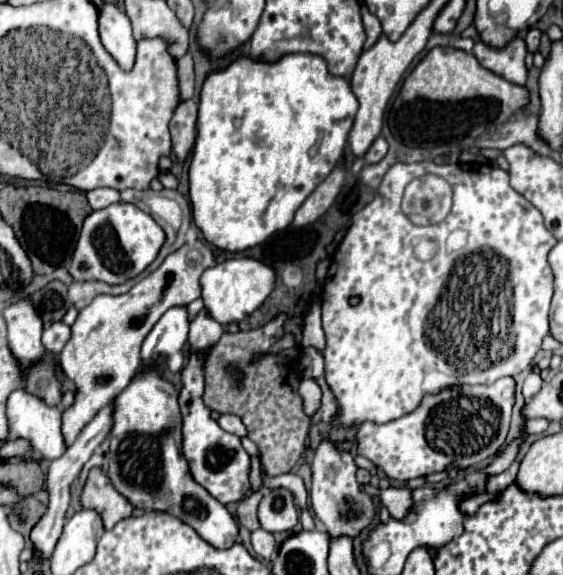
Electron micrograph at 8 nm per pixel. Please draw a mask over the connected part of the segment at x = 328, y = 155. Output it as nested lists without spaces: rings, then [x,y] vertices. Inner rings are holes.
[[[293,53],[277,63],[241,57],[225,71],[209,75],[201,91],[197,141],[189,167],[193,215],[205,239],[217,249],[235,253],[255,247],[273,233],[287,229],[301,203],[341,159],[355,113],[357,99],[349,81],[331,73],[327,77],[327,61],[321,55]],[[315,143],[317,157],[309,157],[309,149]]]

